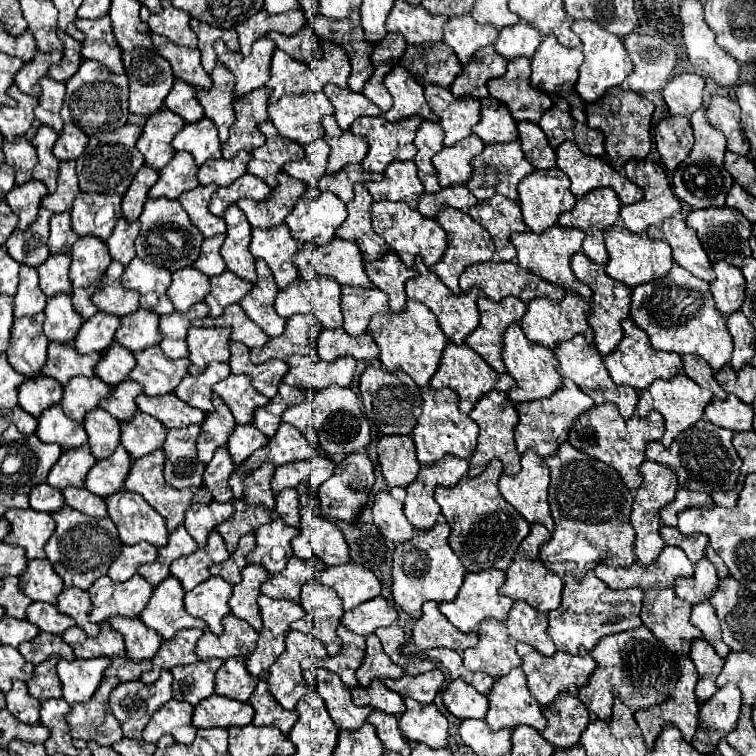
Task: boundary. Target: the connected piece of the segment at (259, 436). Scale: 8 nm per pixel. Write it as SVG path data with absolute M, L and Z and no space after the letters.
M236 426L228 438L228 452L236 466L240 466L252 452L264 448L268 438L256 426Z

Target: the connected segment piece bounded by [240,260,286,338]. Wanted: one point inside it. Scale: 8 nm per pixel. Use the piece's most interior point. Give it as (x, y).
(259, 305)

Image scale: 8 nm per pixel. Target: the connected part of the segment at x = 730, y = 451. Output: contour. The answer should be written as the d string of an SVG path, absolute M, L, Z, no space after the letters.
M700 420L700 424L692 426L688 432L678 434L678 438L674 438L668 448L664 448L660 442L650 442L650 446L646 446L646 458L666 464L678 476L680 488L706 494L730 492L736 486L742 466L742 460L732 446L732 436L734 432L718 428L708 420Z

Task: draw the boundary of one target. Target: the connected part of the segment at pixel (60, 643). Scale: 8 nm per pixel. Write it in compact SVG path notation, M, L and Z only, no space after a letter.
M40 632L34 640L28 640L28 642L22 642L18 646L20 654L32 662L34 666L38 666L40 662L48 660L50 656L58 656L58 658L66 658L68 662L74 658L70 646L62 640L62 636L56 636L56 634L48 634L48 632Z

